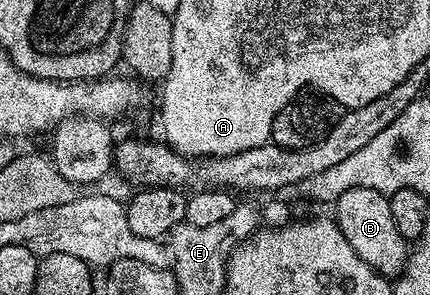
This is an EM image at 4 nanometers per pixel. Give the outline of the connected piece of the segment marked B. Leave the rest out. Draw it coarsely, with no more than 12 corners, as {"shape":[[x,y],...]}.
{"shape":[[350,187],[334,203],[346,243],[377,274],[408,265],[389,194]]}

